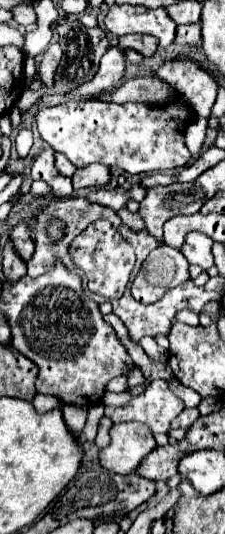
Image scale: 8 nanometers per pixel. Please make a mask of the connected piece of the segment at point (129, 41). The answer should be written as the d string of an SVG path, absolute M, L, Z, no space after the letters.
M123 35L119 37L119 47L121 49L135 49L143 53L145 57L153 55L157 49L157 41L151 35Z

